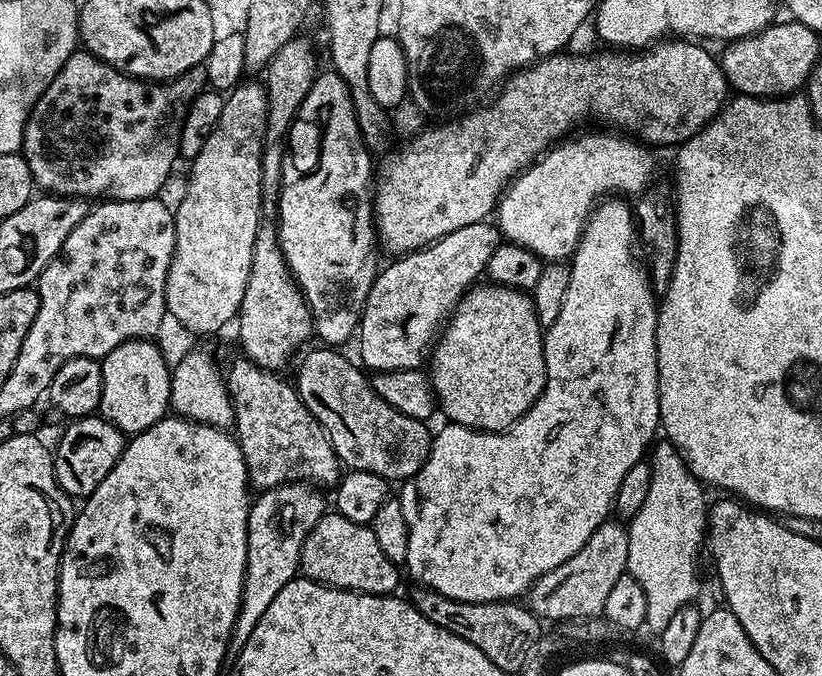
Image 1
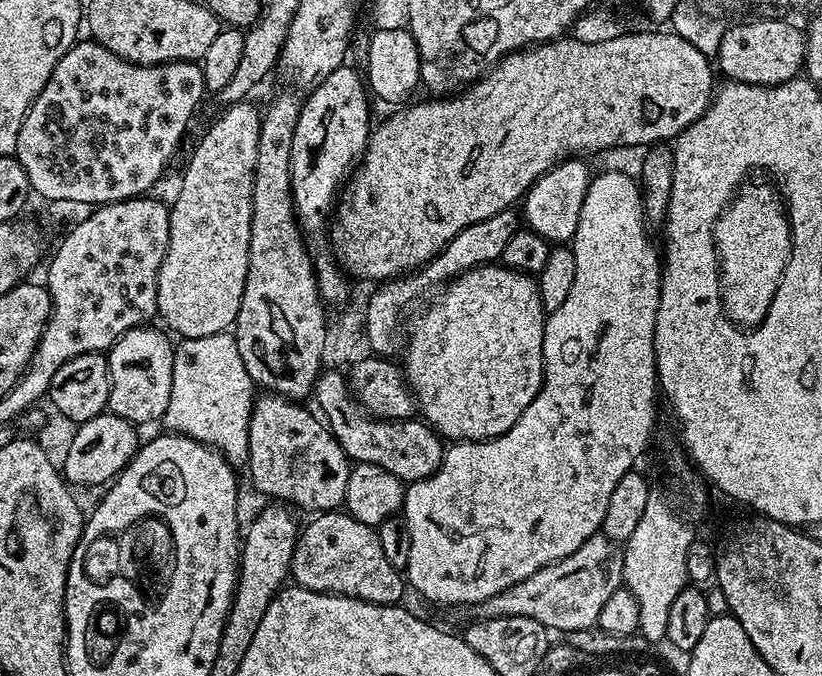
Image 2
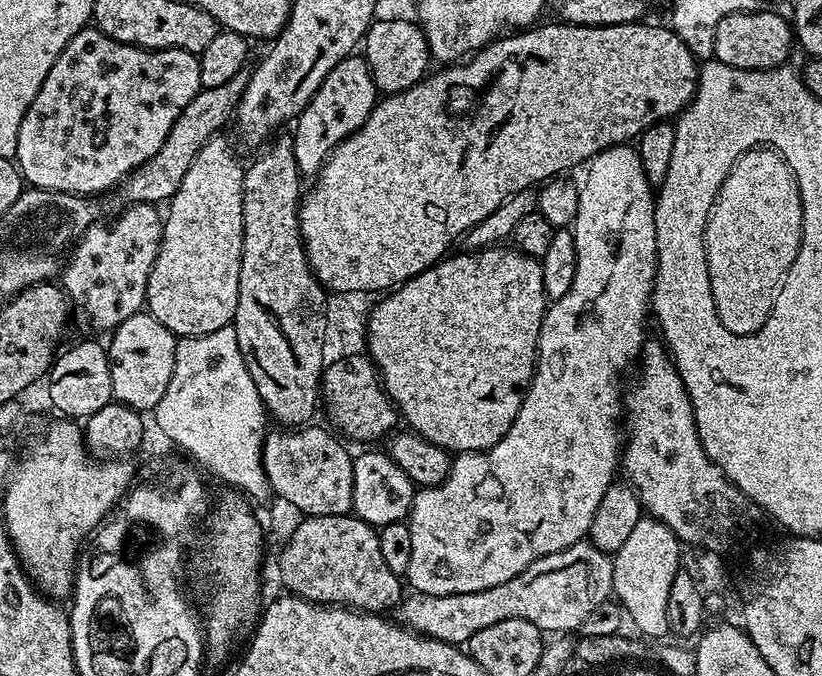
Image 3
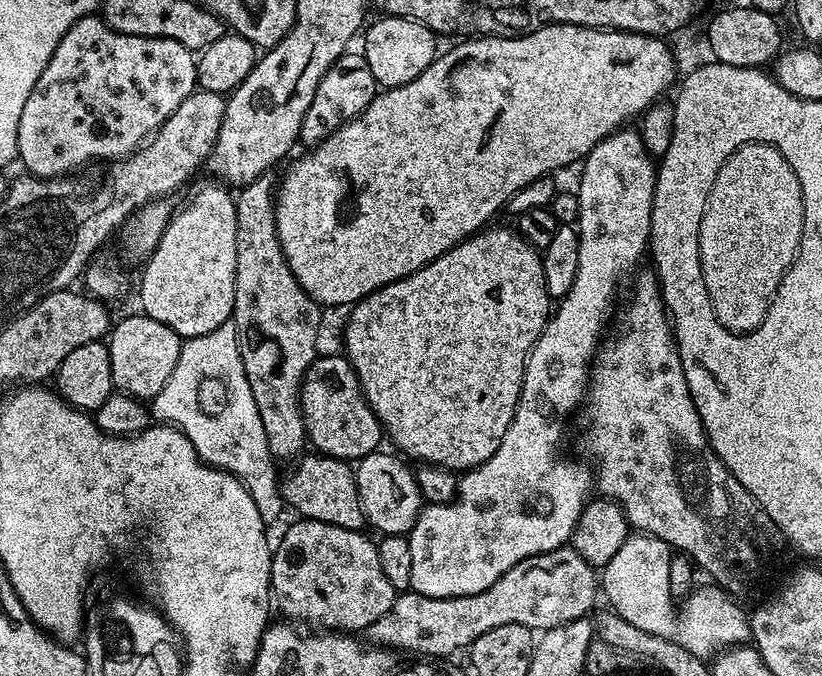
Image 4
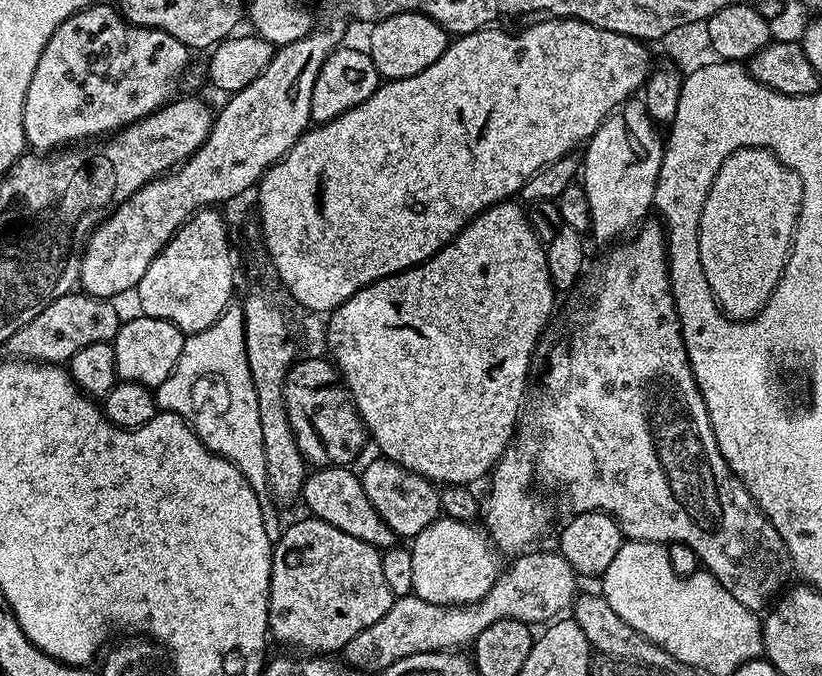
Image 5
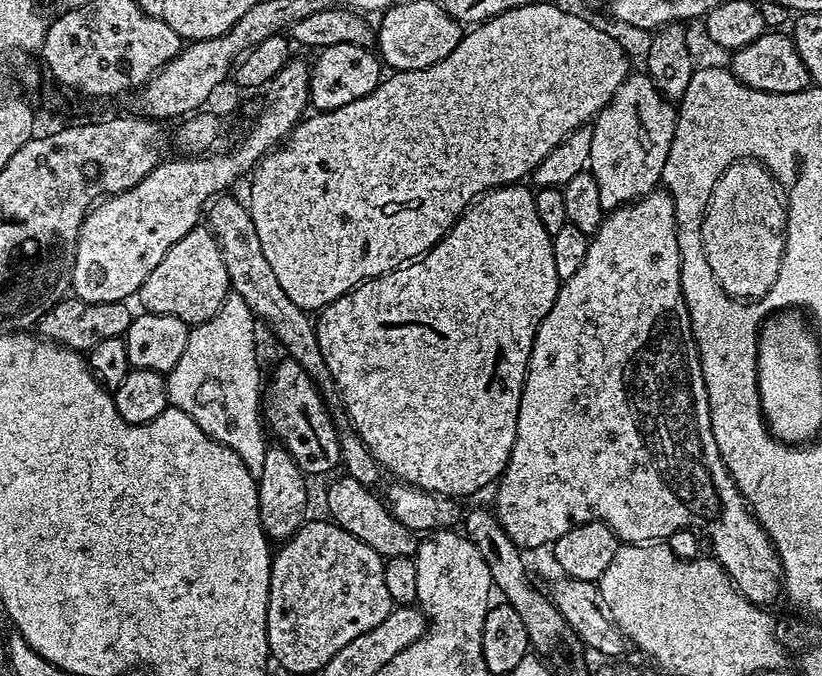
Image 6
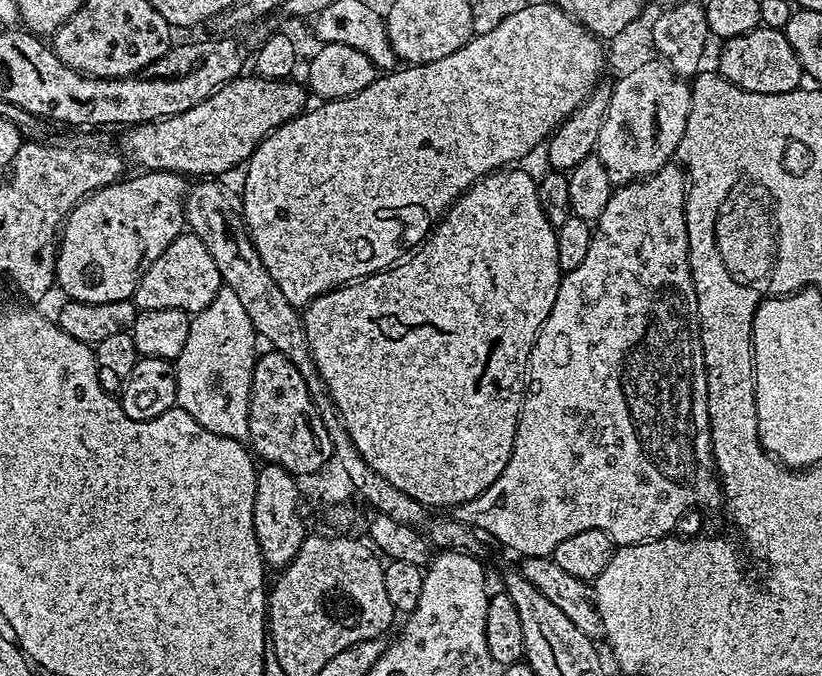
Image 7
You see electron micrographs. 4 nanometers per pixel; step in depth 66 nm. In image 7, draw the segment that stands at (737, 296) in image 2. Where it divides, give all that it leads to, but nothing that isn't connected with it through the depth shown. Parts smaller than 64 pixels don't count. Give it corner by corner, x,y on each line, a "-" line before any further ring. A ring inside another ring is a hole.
738,196
720,209
720,216
716,220
716,245
730,275
741,282
753,282
752,280
760,280
763,276
765,279
772,270
772,262
776,255
774,216
758,201

